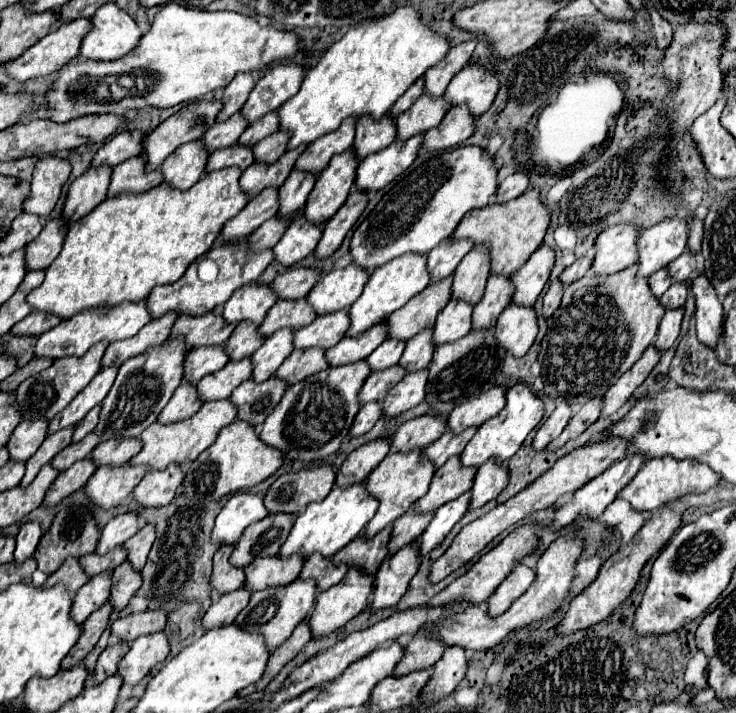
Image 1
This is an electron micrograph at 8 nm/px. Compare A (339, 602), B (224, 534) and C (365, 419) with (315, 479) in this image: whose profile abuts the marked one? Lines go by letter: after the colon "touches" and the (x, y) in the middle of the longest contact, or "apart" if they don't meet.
A: apart
B: touches (264, 504)
C: apart

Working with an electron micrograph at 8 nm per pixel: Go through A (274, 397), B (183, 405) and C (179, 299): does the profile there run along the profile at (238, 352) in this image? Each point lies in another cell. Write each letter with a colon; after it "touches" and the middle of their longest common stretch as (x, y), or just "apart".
A: apart
B: apart
C: apart

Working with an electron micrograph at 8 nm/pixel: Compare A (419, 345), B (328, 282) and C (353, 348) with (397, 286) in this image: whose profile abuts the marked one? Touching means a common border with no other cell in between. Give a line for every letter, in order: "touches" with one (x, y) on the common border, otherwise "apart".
A: apart
B: touches (362, 291)
C: touches (365, 330)

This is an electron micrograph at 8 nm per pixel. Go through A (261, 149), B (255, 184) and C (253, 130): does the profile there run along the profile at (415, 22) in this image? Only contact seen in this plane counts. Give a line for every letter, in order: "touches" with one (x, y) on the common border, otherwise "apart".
A: touches (288, 137)
B: touches (297, 146)
C: touches (279, 119)

